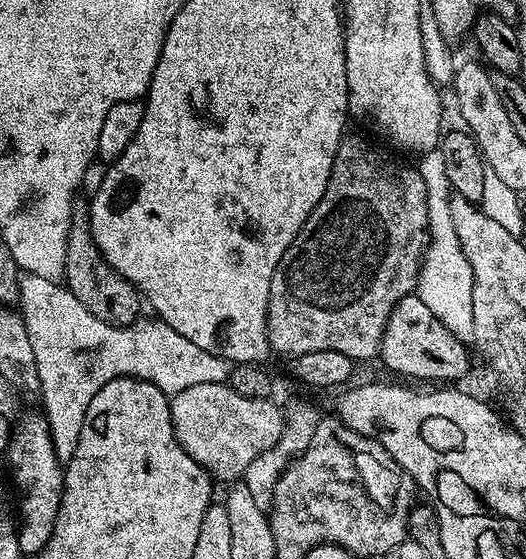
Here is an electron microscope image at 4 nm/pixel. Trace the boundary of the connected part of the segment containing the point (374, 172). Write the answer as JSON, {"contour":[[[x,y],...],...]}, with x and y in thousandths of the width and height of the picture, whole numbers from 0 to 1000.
{"contour":[[[669,238],[656,240],[654,247],[646,250],[639,279],[635,281],[635,295],[627,309],[627,324],[620,324],[620,345],[608,356],[606,367],[593,376],[589,388],[574,403],[574,410],[567,417],[567,424],[559,424],[559,431],[551,438],[551,445],[544,445],[544,453],[536,453],[536,467],[529,467],[529,481],[521,481],[521,496],[513,503],[513,531],[510,533],[510,619],[519,630],[525,628],[532,635],[555,635],[553,639],[567,639],[574,631],[612,631],[612,624],[635,624],[635,631],[658,631],[658,639],[665,639],[671,646],[684,646],[684,642],[713,644],[722,631],[722,612],[730,601],[734,589],[734,574],[741,567],[741,560],[749,553],[749,546],[757,546],[757,538],[764,538],[764,531],[785,526],[791,517],[791,506],[798,499],[798,474],[806,462],[808,449],[814,447],[814,329],[812,318],[804,320],[795,308],[783,299],[774,299],[768,292],[751,292],[745,284],[728,284],[703,258],[692,249],[683,249],[681,243]]]}

